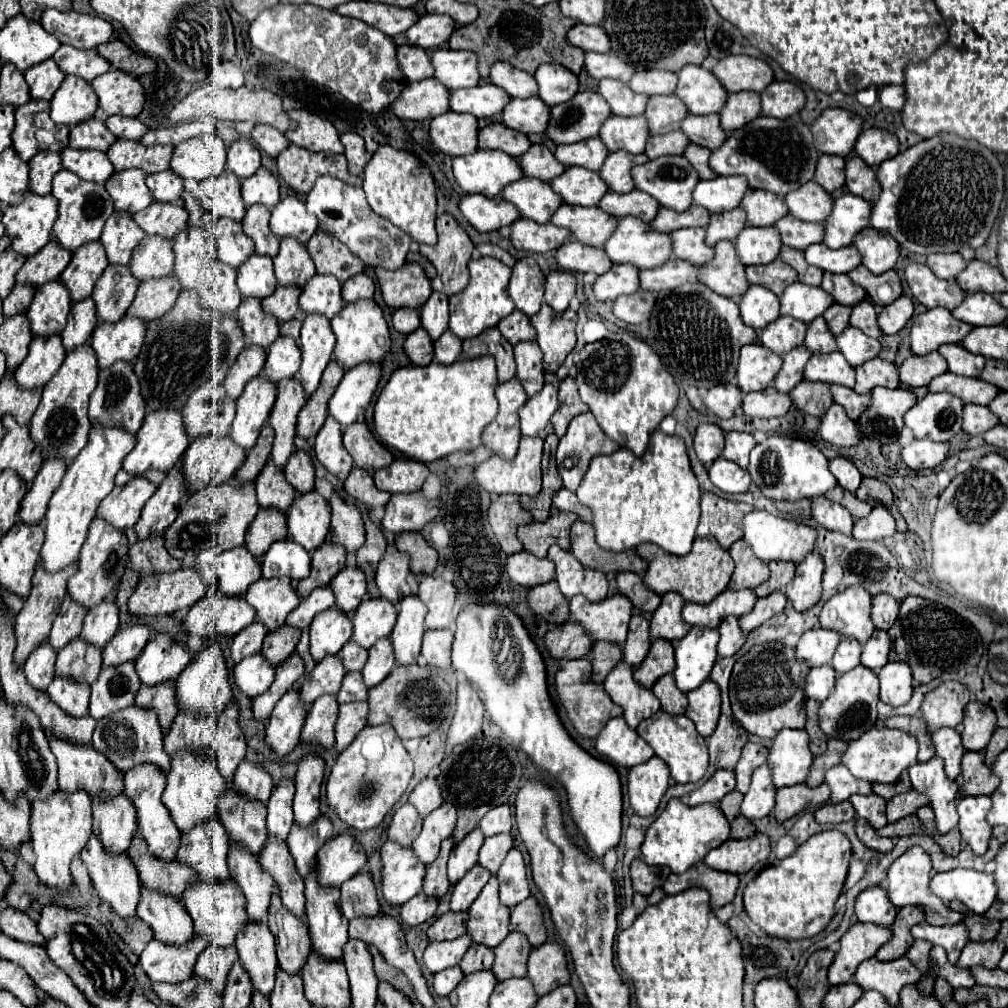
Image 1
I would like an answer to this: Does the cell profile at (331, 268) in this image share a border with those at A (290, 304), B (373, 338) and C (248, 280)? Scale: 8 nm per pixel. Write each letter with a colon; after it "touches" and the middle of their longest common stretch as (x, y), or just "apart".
A: apart
B: apart
C: apart

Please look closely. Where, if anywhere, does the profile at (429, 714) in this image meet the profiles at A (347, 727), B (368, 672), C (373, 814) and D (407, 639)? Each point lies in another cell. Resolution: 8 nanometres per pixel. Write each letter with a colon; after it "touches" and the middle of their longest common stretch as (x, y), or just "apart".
A: touches (367, 712)
B: touches (382, 679)
C: touches (391, 725)
D: touches (407, 665)

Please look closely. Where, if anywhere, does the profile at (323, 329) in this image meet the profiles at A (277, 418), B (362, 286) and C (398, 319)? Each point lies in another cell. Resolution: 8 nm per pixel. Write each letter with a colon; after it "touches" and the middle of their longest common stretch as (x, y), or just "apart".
A: touches (302, 387)
B: apart
C: apart

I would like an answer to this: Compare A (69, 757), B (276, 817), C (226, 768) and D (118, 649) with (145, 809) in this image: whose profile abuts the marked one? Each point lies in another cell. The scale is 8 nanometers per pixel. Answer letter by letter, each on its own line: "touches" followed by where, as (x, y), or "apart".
A: touches (123, 785)
B: apart
C: apart
D: apart

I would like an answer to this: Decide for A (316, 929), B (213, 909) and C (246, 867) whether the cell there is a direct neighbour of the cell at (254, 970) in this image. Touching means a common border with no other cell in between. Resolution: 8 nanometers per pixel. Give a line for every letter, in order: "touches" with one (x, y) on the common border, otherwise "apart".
A: apart
B: touches (239, 933)
C: touches (256, 924)

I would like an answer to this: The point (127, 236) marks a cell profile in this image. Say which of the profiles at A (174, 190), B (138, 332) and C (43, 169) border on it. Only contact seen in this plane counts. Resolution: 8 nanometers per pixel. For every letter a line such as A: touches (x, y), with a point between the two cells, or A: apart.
A: apart
B: apart
C: apart

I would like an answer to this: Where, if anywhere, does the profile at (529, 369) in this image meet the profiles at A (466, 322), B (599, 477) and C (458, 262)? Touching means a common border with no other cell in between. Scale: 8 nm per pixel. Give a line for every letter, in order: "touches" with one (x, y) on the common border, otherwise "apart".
A: apart
B: apart
C: apart

